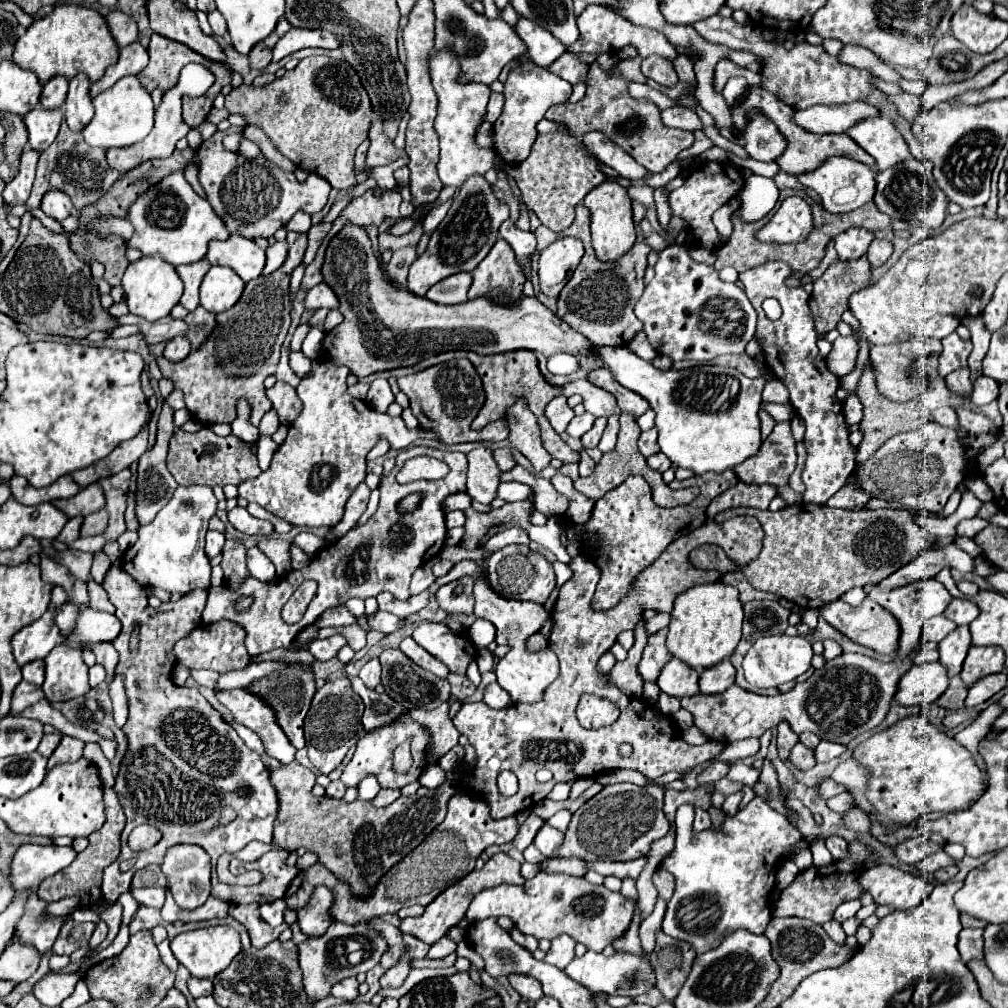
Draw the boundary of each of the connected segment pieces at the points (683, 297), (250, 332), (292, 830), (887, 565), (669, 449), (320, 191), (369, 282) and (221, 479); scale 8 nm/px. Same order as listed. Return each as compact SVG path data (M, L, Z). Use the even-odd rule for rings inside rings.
M682 244L664 248L658 256L654 270L656 270L656 276L644 288L644 294L634 306L634 312L642 320L644 332L648 334L648 340L658 354L670 356L672 360L690 358L698 362L708 362L720 354L744 352L744 346L754 338L754 332L756 332L756 310L752 308L750 300L746 298L740 286L722 282L714 266L692 260L688 254L688 248Z
M288 232L288 258L280 270L270 276L250 280L242 298L234 308L220 312L218 328L210 334L208 342L190 352L182 362L158 358L164 378L174 382L174 388L184 392L184 402L190 414L200 422L232 422L236 418L236 400L248 398L252 404L252 424L258 426L262 416L272 408L266 398L264 378L276 372L280 346L290 328L290 292L288 282L292 270L302 262L306 250L306 234Z
M292 762L282 770L270 774L270 782L278 794L278 818L274 822L274 840L270 844L252 841L238 858L242 860L258 860L268 850L296 850L306 848L318 856L338 880L344 880L356 898L370 898L378 880L396 866L410 850L414 850L422 840L444 820L446 802L458 792L456 782L446 780L436 790L426 790L424 786L410 798L400 796L386 808L374 808L370 802L354 800L344 802L330 796L312 796L312 780L308 776L308 768Z
M792 504L786 506L778 512L772 510L756 510L756 508L730 508L720 514L716 514L716 522L726 522L734 516L750 514L760 520L764 528L764 546L756 562L750 562L742 572L746 574L748 582L762 590L762 592L772 592L780 598L786 598L794 602L800 608L820 608L828 602L838 600L844 592L856 586L864 584L878 584L904 564L912 562L920 552L931 547L935 538L928 535L926 530L922 530L914 514L910 510L894 510L894 508L880 508L880 510L838 510L838 508L828 508L828 506L818 506L818 504Z
M594 346L592 356L612 372L618 384L642 394L642 398L650 402L650 408L656 412L656 428L660 432L658 446L674 466L688 468L694 474L724 472L758 452L762 444L758 408L768 374L752 380L734 368L708 364L664 372L624 346ZM710 378L720 380L716 384L710 382Z
M232 130L216 132L198 148L198 180L206 192L208 202L224 220L230 234L240 234L250 240L270 238L278 228L286 226L298 210L314 214L324 208L330 194L330 184L324 178L320 178L318 174L308 174L304 182L298 182L294 174L270 164L262 154L254 160L248 160L242 154L228 152L222 144L222 138L226 134L232 134Z
M346 224L330 240L330 244L326 248L322 276L324 276L324 282L338 296L340 312L344 314L342 324L338 324L332 332L326 334L326 344L324 344L326 356L336 364L348 366L350 372L356 374L358 378L374 374L374 372L382 372L382 370L412 366L428 356L434 356L434 354L440 354L440 352L452 350L452 348L454 350L474 350L478 354L500 354L500 352L526 348L526 350L540 352L546 358L550 358L556 352L586 356L586 354L590 354L590 348L592 348L592 344L582 334L578 334L566 322L562 322L536 296L522 296L512 306L502 306L492 300L468 300L464 304L444 306L444 304L430 302L428 298L410 294L404 286L386 278L386 274L380 268L380 260L372 252L366 230L356 224Z
M176 430L170 438L170 450L166 466L170 474L176 478L178 484L190 486L190 484L206 484L206 486L226 486L234 484L238 486L244 480L256 478L262 470L258 466L256 452L246 444L242 438L230 434L226 438L214 436L212 430L198 430L198 432L184 432Z

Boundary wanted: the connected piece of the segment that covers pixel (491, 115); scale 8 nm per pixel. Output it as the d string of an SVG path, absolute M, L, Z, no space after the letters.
M492 92L490 102L488 102L488 116L486 116L486 120L488 120L488 122L496 122L496 118L498 118L500 112L502 112L502 106L504 106L504 96Z

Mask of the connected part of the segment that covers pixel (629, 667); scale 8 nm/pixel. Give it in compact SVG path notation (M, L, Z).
M636 626L634 628L634 646L628 650L628 658L622 662L616 662L614 668L608 672L608 682L612 686L618 686L624 694L630 694L630 698L642 698L642 678L636 672L636 664L642 656L642 650L646 646L646 626Z

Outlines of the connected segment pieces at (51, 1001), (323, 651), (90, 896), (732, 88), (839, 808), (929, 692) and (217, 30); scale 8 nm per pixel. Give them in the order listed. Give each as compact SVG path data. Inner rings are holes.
M50 972L42 980L36 982L36 986L32 988L32 994L44 1006L60 1006L60 1002L74 992L74 986L78 980L80 980L78 972L70 972L70 974Z
M330 636L330 638L324 638L324 640L314 640L310 644L310 652L320 660L320 662L326 662L330 658L336 656L336 652L346 644L346 638L344 636Z
M104 788L104 804L106 804L106 808L110 808L110 818L104 822L104 826L100 830L96 830L88 836L88 840L90 840L88 848L84 852L80 852L68 868L60 870L58 874L54 874L52 878L46 878L46 882L40 884L38 896L42 900L54 902L54 900L60 900L60 898L66 898L66 896L80 896L82 898L82 904L80 904L82 908L90 908L92 904L96 904L100 900L102 870L118 858L118 854L120 854L120 832L126 824L122 806L120 806L118 796L112 788Z
M730 78L722 96L726 98L728 106L734 106L746 94L746 90L748 90L748 82L744 78Z
M842 792L831 799L828 799L827 806L838 813L845 812L854 806L854 799L850 792Z
M940 662L914 664L898 682L894 702L902 706L918 706L934 702L948 688L946 668Z
M214 10L214 12L208 14L208 22L212 26L214 36L224 36L226 34L226 20L224 20L224 16L218 10Z

